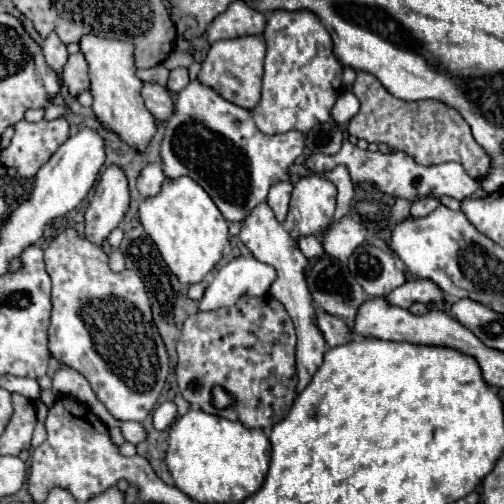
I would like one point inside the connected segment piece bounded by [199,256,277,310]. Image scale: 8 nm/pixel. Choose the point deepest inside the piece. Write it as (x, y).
(243, 276)

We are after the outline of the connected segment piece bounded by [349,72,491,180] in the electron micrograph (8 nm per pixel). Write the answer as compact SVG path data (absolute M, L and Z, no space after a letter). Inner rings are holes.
M357 72L357 80L353 84L353 94L361 102L361 110L349 122L349 134L367 140L369 144L389 144L393 150L401 150L415 158L417 164L433 166L439 162L461 162L469 176L481 180L489 172L489 156L471 136L469 124L461 118L461 114L439 100L419 100L405 102L391 96L383 84L369 72ZM435 118L437 122L429 122ZM433 132L433 136L431 136Z

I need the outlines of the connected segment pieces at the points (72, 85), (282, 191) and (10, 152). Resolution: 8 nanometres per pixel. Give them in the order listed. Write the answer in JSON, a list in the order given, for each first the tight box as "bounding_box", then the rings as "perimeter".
[{"bounding_box":[63,52,89,96],"perimeter":[[[81,52],[69,54],[67,64],[63,66],[63,82],[69,88],[71,96],[77,96],[83,90],[89,90],[89,74],[87,74],[87,62]]]},{"bounding_box":[267,182,291,222],"perimeter":[[[275,182],[269,188],[269,196],[267,196],[267,204],[271,206],[271,210],[275,212],[275,218],[279,222],[285,220],[287,216],[287,208],[289,208],[289,198],[291,198],[291,182]]]},{"bounding_box":[1,118,69,178],"perimeter":[[[65,118],[41,120],[37,124],[21,120],[15,124],[11,144],[1,152],[1,162],[7,168],[17,168],[19,176],[33,178],[67,138],[69,122]]]}]

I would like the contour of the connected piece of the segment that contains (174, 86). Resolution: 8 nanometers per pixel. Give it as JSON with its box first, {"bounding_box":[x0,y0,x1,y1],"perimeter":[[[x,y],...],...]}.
{"bounding_box":[167,68,189,92],"perimeter":[[[175,68],[175,70],[171,70],[171,74],[169,74],[169,84],[167,84],[167,88],[169,88],[171,92],[181,92],[187,84],[189,84],[187,68]]]}

